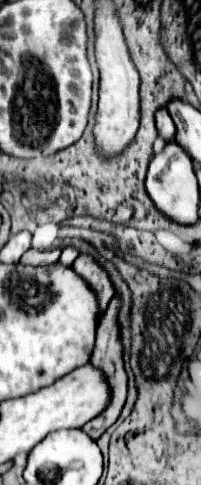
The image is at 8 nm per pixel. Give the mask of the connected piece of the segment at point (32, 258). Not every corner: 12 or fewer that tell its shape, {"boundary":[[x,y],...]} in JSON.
{"boundary":[[60,249],[36,251],[22,255],[24,265],[50,265],[60,257]]}

